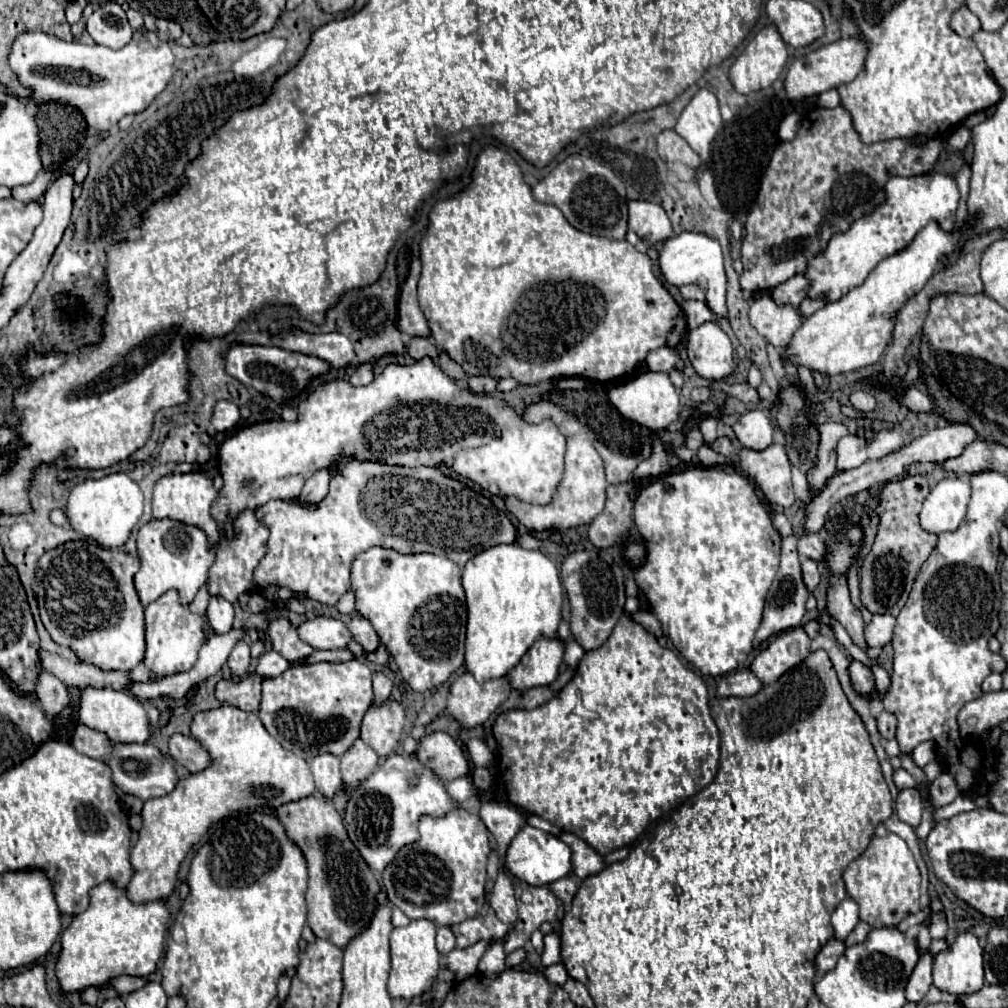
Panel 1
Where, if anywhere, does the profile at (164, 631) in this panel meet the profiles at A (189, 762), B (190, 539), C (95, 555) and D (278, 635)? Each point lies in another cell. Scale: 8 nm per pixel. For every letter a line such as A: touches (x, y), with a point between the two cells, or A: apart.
A: apart
B: touches (164, 593)
C: touches (144, 634)
D: apart

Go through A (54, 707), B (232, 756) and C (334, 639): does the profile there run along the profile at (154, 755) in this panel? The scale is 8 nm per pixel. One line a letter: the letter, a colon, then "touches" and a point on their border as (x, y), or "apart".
A: apart
B: touches (165, 794)
C: apart

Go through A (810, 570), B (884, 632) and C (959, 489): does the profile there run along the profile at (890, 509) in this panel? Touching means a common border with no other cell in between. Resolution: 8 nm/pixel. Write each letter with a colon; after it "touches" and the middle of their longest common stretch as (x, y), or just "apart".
A: apart
B: touches (885, 613)
C: touches (919, 516)

